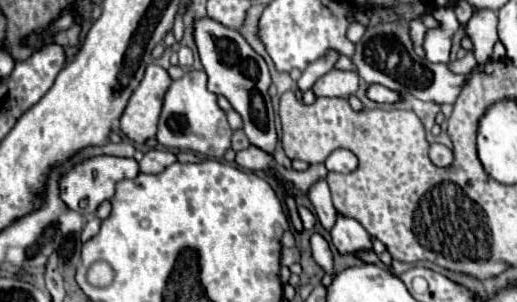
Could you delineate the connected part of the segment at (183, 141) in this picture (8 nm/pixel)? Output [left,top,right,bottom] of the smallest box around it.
[157,71,231,159]

